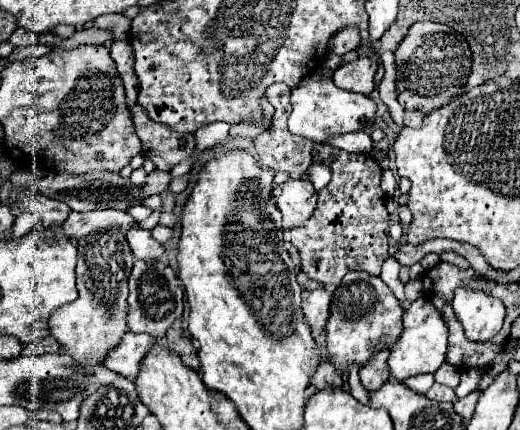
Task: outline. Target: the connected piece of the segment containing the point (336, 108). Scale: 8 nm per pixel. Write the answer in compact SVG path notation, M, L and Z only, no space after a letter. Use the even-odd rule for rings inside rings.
M316 75L304 77L300 85L292 89L290 101L294 109L288 119L288 129L316 143L322 143L330 135L366 129L374 123L376 103L362 93L350 93L350 91L338 89L330 77L316 77Z

